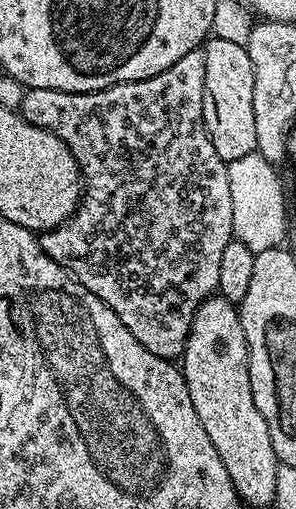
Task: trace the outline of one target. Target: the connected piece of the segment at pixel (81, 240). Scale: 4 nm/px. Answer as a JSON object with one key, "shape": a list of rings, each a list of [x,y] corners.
{"shape":[[[201,49],[188,52],[188,56],[180,56],[172,68],[164,68],[156,76],[139,82],[121,82],[110,86],[106,90],[95,90],[92,94],[77,94],[76,92],[60,92],[56,88],[27,89],[20,107],[20,113],[24,120],[28,120],[36,128],[51,130],[72,152],[72,156],[78,165],[78,171],[82,173],[84,189],[82,200],[78,203],[78,209],[67,222],[62,222],[56,229],[45,231],[41,235],[42,251],[44,251],[56,264],[63,266],[71,276],[88,292],[92,292],[116,316],[120,316],[120,324],[148,348],[161,358],[171,360],[181,359],[186,341],[190,335],[190,329],[194,323],[194,313],[204,304],[204,300],[215,297],[220,284],[220,260],[224,256],[224,248],[234,238],[234,225],[232,224],[232,191],[228,188],[228,172],[226,162],[216,156],[216,148],[212,148],[212,140],[206,131],[204,124],[204,112],[202,101],[204,100],[204,56]]]}

